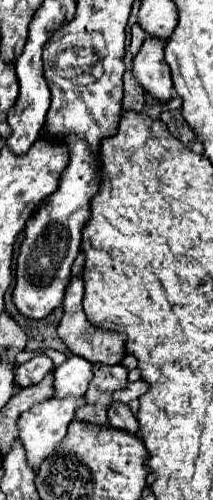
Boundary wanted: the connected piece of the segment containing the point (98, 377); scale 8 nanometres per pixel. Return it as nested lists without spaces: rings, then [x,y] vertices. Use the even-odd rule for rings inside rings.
[[[93,366],[93,380],[89,382],[89,390],[85,394],[85,406],[77,412],[77,420],[87,420],[95,424],[107,424],[107,410],[113,400],[113,392],[127,384],[127,368],[117,366]]]

